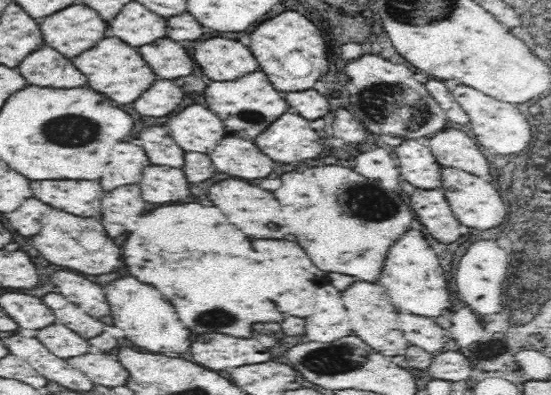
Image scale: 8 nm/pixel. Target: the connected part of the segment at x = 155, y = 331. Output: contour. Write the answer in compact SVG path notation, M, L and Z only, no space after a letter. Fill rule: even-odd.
M123 277L105 287L107 301L111 305L113 323L123 329L125 337L151 353L185 353L189 349L189 331L181 327L175 311L167 301L161 299L159 291L151 285L141 285L135 277Z

